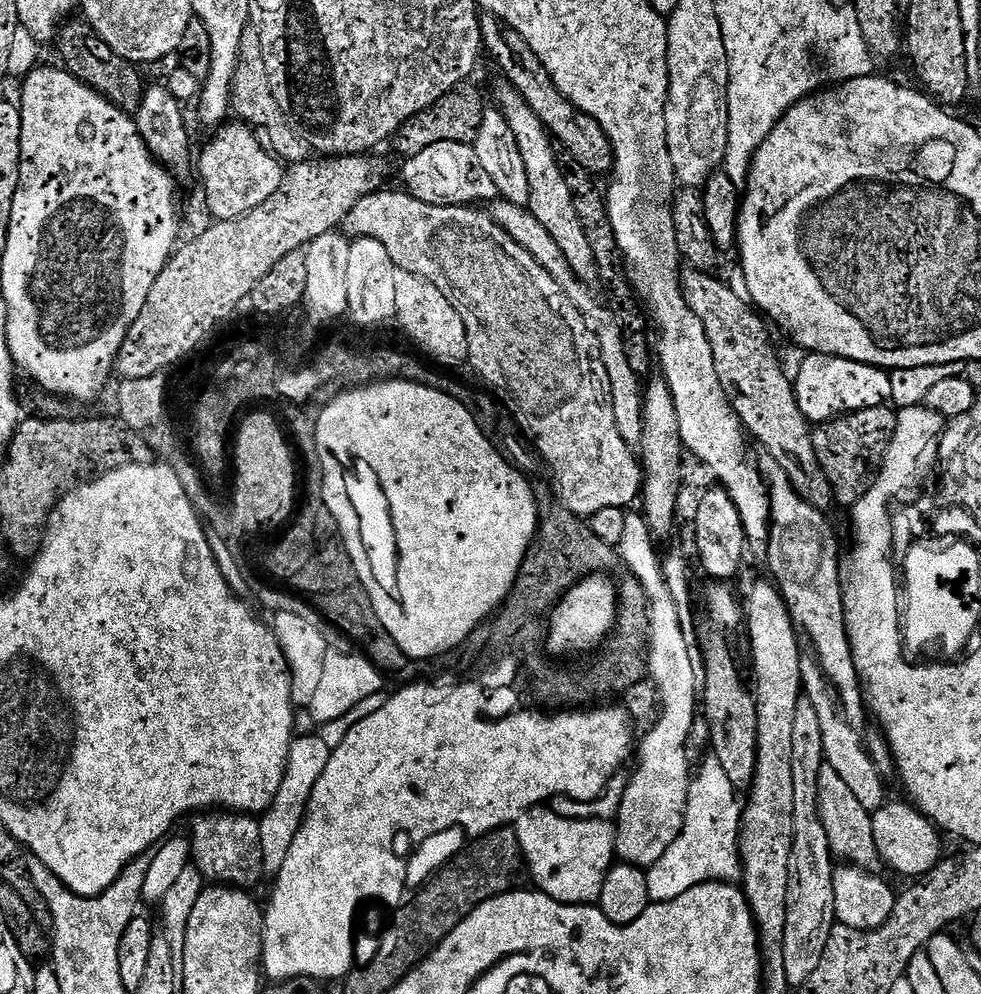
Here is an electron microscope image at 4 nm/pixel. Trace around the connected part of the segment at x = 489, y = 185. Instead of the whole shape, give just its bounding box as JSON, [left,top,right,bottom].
[403,142,500,206]

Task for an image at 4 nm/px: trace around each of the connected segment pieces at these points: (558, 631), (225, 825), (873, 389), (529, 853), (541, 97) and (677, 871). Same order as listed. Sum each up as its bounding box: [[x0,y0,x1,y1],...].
[[546,574,617,652],[190,810,264,888],[794,353,893,423],[516,806,616,905],[480,15,613,174],[647,755,742,904]]

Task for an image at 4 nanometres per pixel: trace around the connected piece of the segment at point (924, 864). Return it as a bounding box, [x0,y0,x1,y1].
[872,802,942,878]

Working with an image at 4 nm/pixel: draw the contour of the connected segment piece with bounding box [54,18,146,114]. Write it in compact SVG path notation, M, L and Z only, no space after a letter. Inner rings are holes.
M69 19L59 29L54 44L55 47L60 47L60 56L64 59L63 67L73 76L77 76L85 84L91 84L97 92L101 92L109 102L121 108L123 112L132 114L140 107L146 80L141 75L139 67L126 58L118 58L118 54L114 54L114 50L110 50L110 46L106 46L106 42L102 42L102 38L98 38L96 31L83 19Z

